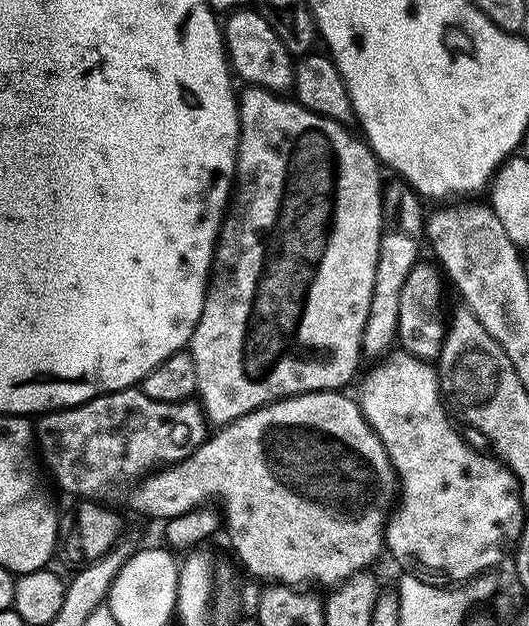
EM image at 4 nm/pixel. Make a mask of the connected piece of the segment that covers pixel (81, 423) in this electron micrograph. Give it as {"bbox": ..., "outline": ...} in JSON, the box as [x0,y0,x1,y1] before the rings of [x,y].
{"bbox":[34,388,210,504],"outline":[[[140,388],[107,394],[68,410],[53,410],[34,427],[39,457],[42,462],[44,457],[57,484],[76,500],[97,504],[107,503],[123,486],[142,482],[157,468],[186,461],[210,437],[208,416],[199,401],[162,404],[150,400]]]}

